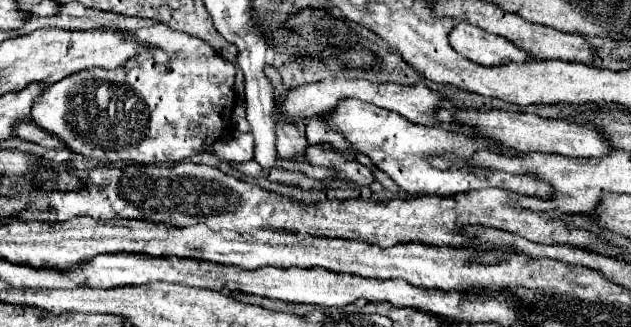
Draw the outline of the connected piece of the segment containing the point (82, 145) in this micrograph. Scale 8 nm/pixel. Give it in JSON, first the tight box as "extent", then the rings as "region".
{"extent":[31,23,236,165],"region":[[[155,23],[155,25],[151,25],[151,27],[143,27],[143,29],[137,29],[137,31],[131,31],[131,33],[127,31],[125,39],[133,39],[133,41],[137,41],[137,43],[143,43],[145,47],[159,47],[159,49],[163,49],[163,51],[169,55],[169,61],[159,65],[159,63],[155,63],[151,51],[139,51],[137,55],[133,55],[133,59],[127,59],[125,65],[121,65],[121,67],[117,67],[117,69],[113,69],[113,71],[105,71],[105,69],[91,67],[89,71],[79,71],[77,75],[69,75],[69,77],[61,79],[59,83],[47,87],[47,89],[37,97],[37,101],[35,101],[33,107],[31,107],[31,121],[33,121],[37,127],[41,127],[43,131],[47,131],[49,135],[57,137],[67,149],[71,149],[71,151],[75,151],[75,153],[79,153],[79,155],[83,155],[83,157],[97,159],[99,163],[137,161],[137,163],[141,163],[141,165],[155,165],[155,163],[165,163],[165,161],[171,161],[171,163],[183,161],[183,159],[189,159],[189,157],[199,155],[199,153],[213,153],[215,141],[223,139],[225,133],[231,131],[233,127],[231,115],[236,106],[233,87],[236,75],[235,65],[233,65],[233,63],[227,63],[227,61],[223,61],[219,55],[215,55],[213,47],[207,45],[205,41],[201,41],[201,39],[197,39],[197,37],[191,37],[191,35],[187,35],[187,33],[181,33],[181,31],[173,31],[173,29],[169,29],[167,25],[163,25],[163,23]]]}

